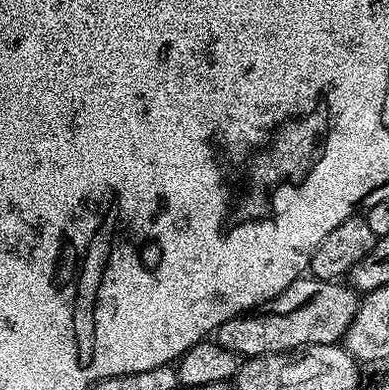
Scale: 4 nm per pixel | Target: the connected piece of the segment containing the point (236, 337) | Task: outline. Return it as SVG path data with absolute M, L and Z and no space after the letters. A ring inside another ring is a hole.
M303 278L292 282L288 290L284 290L274 300L269 301L270 312L258 310L221 324L216 333L216 342L232 350L240 358L270 356L274 352L292 352L307 348L309 344L336 344L345 337L346 331L352 326L352 318L358 310L359 299L359 293L351 288L349 283Z

